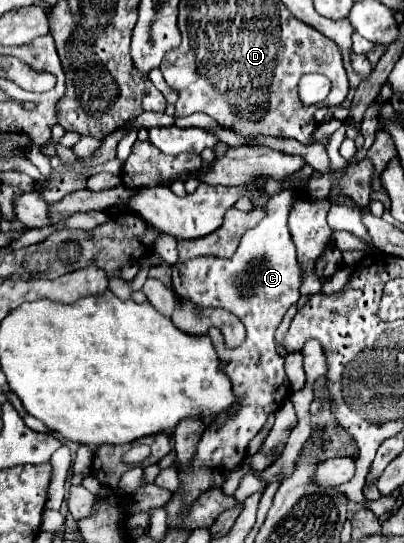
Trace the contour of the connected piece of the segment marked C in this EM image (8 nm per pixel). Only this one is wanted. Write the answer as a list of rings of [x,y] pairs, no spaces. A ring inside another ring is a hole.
[[[271,208],[269,212],[271,214],[265,216],[255,228],[243,234],[239,248],[231,258],[197,256],[187,262],[173,264],[173,292],[177,300],[189,300],[199,310],[223,308],[235,314],[247,330],[245,342],[233,350],[226,348],[219,329],[212,327],[208,332],[221,358],[223,372],[233,384],[235,402],[231,408],[223,410],[211,420],[199,442],[193,468],[185,474],[179,474],[187,502],[193,502],[203,490],[221,486],[225,482],[225,478],[245,460],[249,440],[263,428],[269,414],[279,410],[287,398],[287,390],[291,392],[285,360],[277,354],[273,336],[289,306],[299,298],[303,268],[297,260],[297,250],[287,228],[285,210]]]

